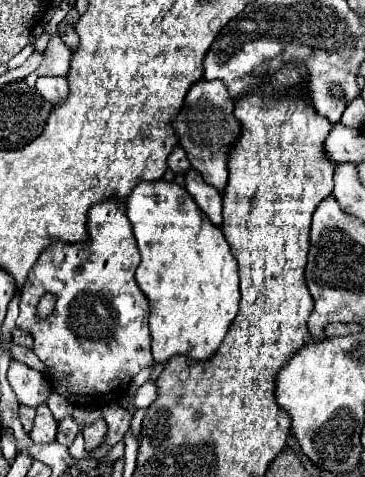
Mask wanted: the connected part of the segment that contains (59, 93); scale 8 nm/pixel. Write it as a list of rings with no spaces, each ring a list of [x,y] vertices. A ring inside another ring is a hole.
[[[42,75],[36,81],[36,91],[40,93],[42,99],[50,101],[52,105],[60,103],[68,95],[68,83],[66,77],[56,77],[56,75]]]

